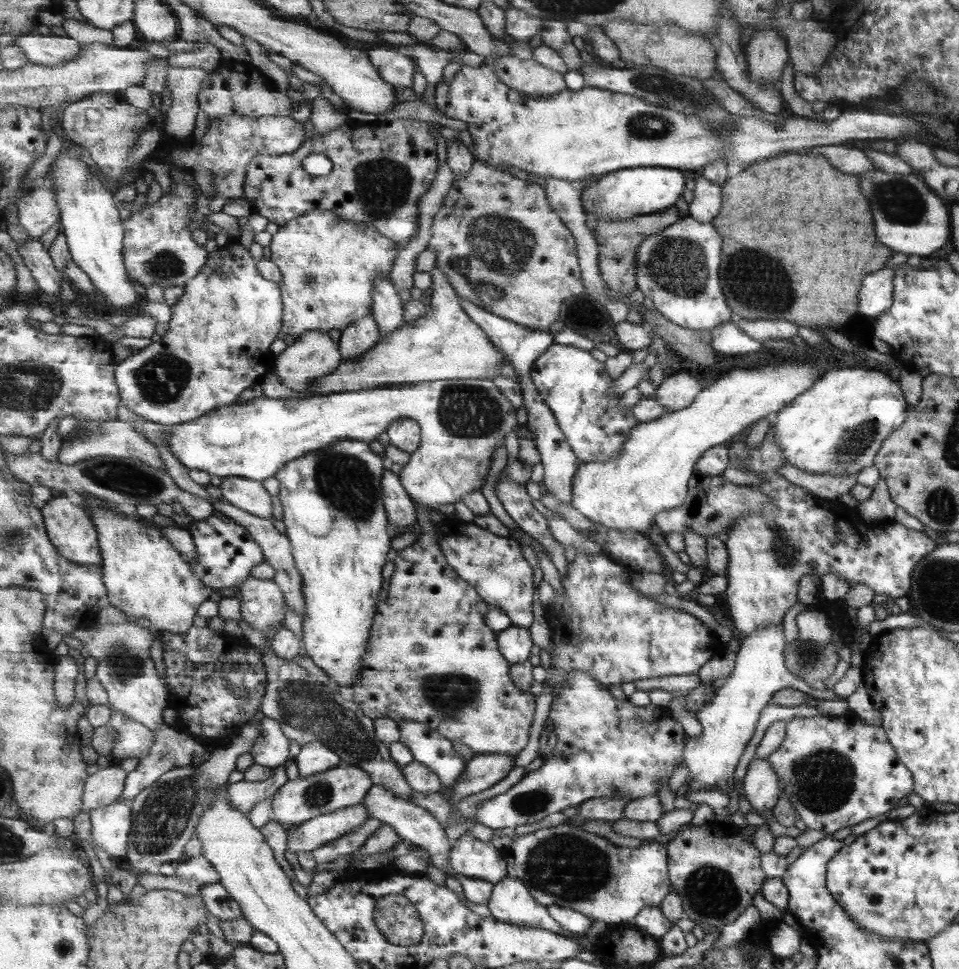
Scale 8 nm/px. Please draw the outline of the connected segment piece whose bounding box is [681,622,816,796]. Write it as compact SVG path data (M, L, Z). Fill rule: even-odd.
M778 622L758 628L743 640L736 669L717 690L715 698L697 714L696 719L703 728L702 733L698 737L685 738L683 758L690 776L681 791L683 795L719 785L725 786L725 783L735 776L739 760L745 754L745 748L755 732L759 712L765 708L765 704L769 704L773 692L793 688L805 694L816 695L816 691L807 686L801 677L790 673L784 663L783 638L782 624Z

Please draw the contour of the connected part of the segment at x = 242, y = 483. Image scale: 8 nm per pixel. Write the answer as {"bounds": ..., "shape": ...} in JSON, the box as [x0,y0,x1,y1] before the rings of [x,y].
{"bounds":[220,477,273,519],"shape":[[[241,477],[223,478],[220,490],[231,504],[255,516],[273,519],[273,496],[261,481]]]}

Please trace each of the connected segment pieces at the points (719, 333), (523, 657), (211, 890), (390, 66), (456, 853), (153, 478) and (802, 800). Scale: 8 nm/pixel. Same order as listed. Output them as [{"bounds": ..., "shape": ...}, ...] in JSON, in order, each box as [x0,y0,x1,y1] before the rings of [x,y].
[{"bounds":[710,321,761,355],"shape":[[[733,321],[725,322],[720,327],[710,330],[712,347],[720,353],[728,355],[749,354],[760,351],[761,344],[752,338]]]},{"bounds":[498,626,533,664],"shape":[[[511,626],[507,630],[498,633],[500,651],[511,664],[527,662],[531,658],[533,640],[528,628]]]},{"bounds":[200,882,245,920],"shape":[[[220,882],[202,886],[200,895],[203,897],[213,917],[220,920],[245,918],[245,913],[240,904]]]},{"bounds":[368,45,415,88],"shape":[[[381,45],[375,50],[370,50],[368,55],[385,82],[392,84],[394,88],[413,86],[415,66],[410,56],[397,53]]]},{"bounds":[449,832,508,884],"shape":[[[465,832],[452,846],[449,867],[456,876],[479,878],[497,884],[508,876],[508,861],[502,849]]]},{"bounds":[5,451,214,520],"shape":[[[5,451],[6,463],[10,472],[20,480],[32,486],[41,484],[52,491],[62,494],[65,490],[74,490],[80,495],[89,494],[94,497],[120,505],[122,512],[131,514],[139,504],[157,504],[179,502],[185,512],[195,520],[205,520],[214,514],[214,504],[207,499],[190,492],[185,492],[174,481],[169,472],[157,470],[134,458],[117,458],[116,456],[96,456],[79,464],[63,464],[62,462],[48,461],[41,452],[27,451],[16,455]]]},{"bounds":[765,710,911,835],"shape":[[[846,710],[843,715],[794,717],[785,724],[785,738],[765,759],[780,778],[781,790],[807,830],[823,830],[831,835],[839,828],[851,828],[867,818],[875,818],[895,808],[897,800],[911,794],[911,773],[896,756],[895,749],[880,726],[863,724],[859,717]]]}]

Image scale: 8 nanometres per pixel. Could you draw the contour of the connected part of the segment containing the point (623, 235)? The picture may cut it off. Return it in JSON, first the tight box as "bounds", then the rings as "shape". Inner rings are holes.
{"bounds":[593,205,684,294],"shape":[[[676,205],[665,209],[661,213],[639,215],[627,220],[600,220],[593,226],[599,244],[599,266],[601,276],[609,288],[623,294],[631,294],[639,288],[637,285],[637,252],[641,250],[643,240],[651,234],[664,231],[670,224],[675,224],[684,217],[683,212]]]}

